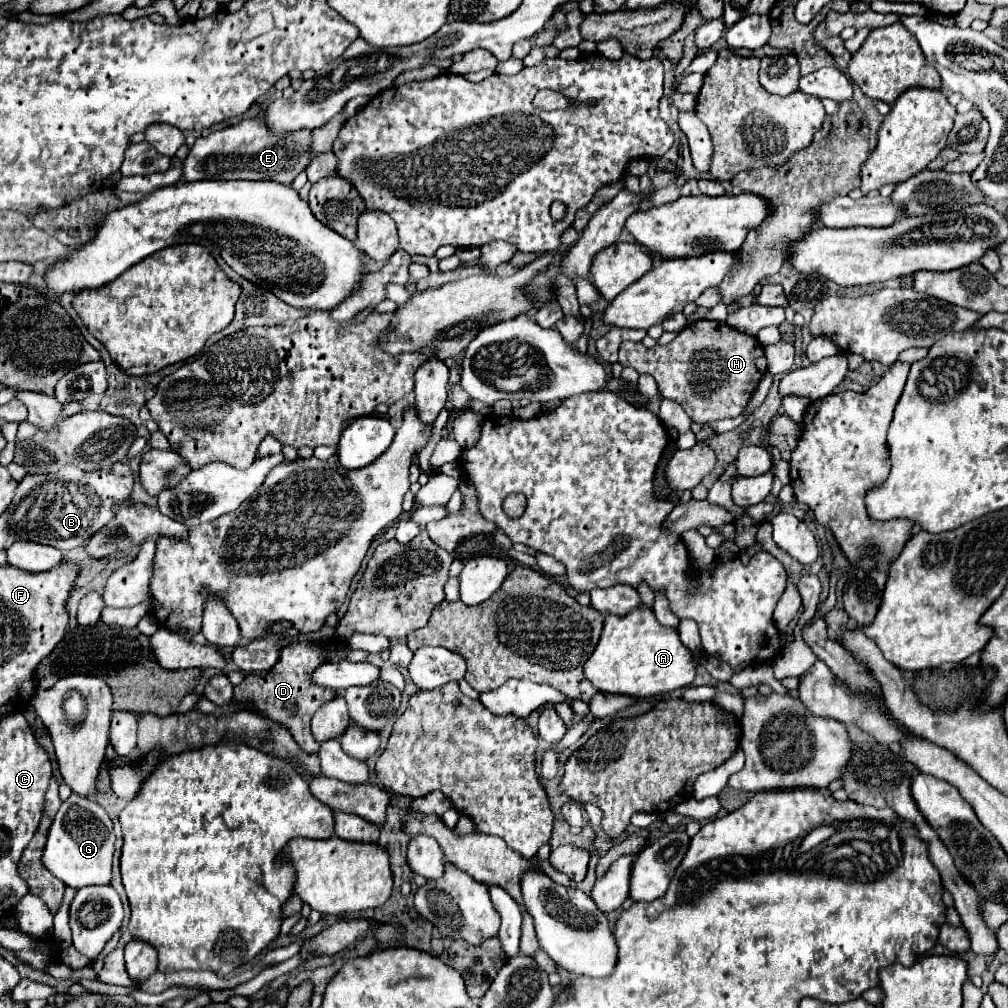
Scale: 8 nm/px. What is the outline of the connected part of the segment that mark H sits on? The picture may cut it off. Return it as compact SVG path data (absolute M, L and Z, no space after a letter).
M699 320L687 324L677 334L677 338L665 346L657 344L653 348L647 348L641 342L623 342L619 348L619 364L635 368L639 374L651 374L659 386L659 394L663 398L679 402L689 414L689 418L697 424L739 416L745 410L749 398L753 396L759 380L767 372L763 346L757 342L757 338L741 334L729 328L725 322L715 322L715 320Z

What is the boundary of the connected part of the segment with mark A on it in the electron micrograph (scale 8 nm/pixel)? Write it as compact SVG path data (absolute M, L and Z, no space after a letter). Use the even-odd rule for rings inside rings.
M635 608L627 616L605 616L599 644L585 662L583 672L585 680L599 692L649 698L691 686L695 664L691 652L681 644L677 630L661 626L651 610Z

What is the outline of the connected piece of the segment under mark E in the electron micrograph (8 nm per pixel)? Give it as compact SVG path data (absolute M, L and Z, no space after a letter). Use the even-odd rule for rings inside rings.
M261 118L243 120L235 126L211 132L195 140L189 156L183 160L181 180L273 180L279 184L291 184L297 174L305 172L315 152L311 150L313 132L301 128L301 132L285 132L285 136L273 136Z

